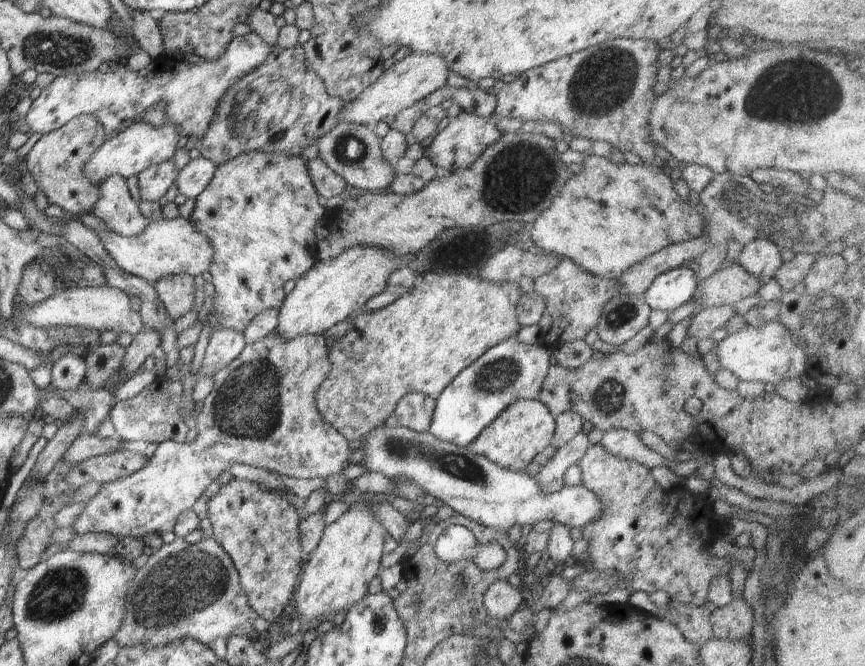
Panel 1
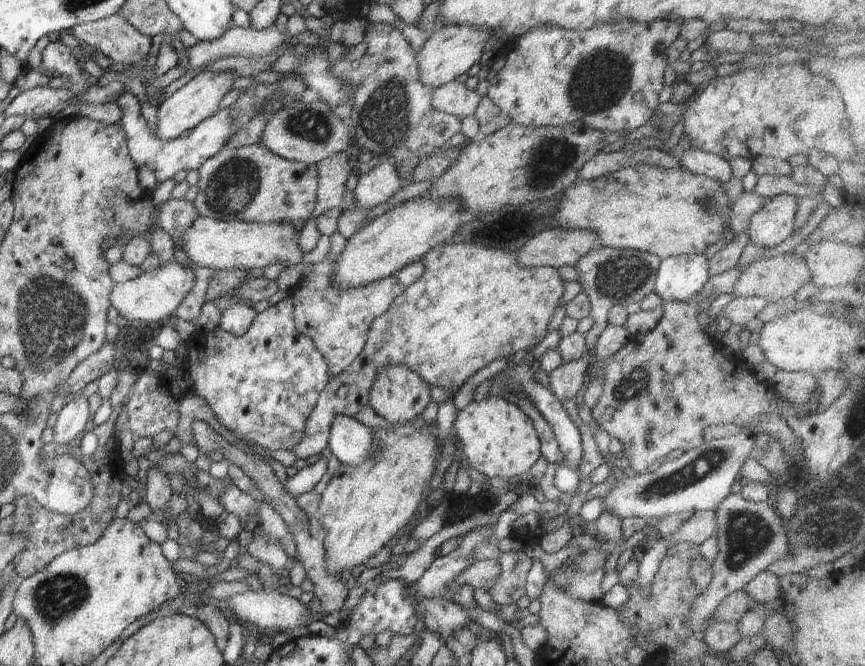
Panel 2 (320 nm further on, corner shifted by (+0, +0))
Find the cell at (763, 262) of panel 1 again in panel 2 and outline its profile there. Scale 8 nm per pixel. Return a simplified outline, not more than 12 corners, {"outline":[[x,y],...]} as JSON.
{"outline":[[766,199],[750,219],[750,242],[768,248],[796,230],[799,200]]}

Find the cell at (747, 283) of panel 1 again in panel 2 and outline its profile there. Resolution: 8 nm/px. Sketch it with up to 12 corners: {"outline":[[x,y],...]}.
{"outline":[[791,253],[746,266],[736,297],[793,298],[811,282],[805,259]]}

